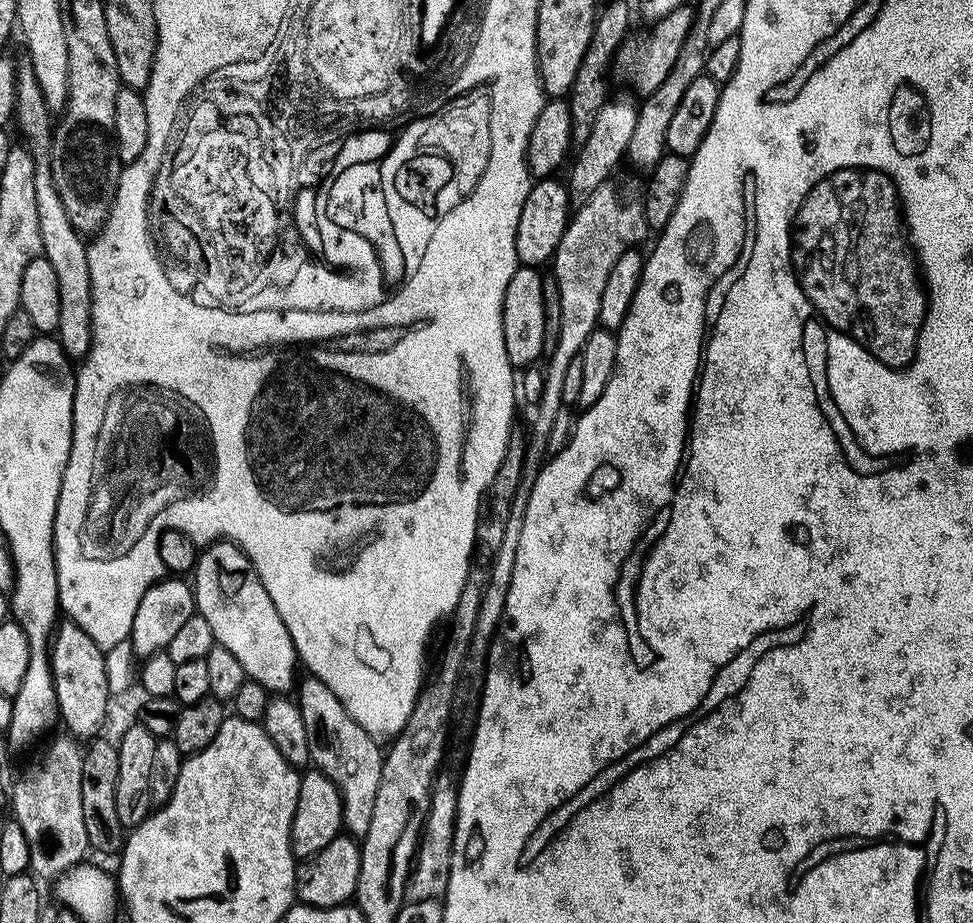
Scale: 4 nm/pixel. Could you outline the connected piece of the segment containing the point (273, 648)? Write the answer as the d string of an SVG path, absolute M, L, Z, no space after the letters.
M231 542L207 545L196 557L195 576L196 610L210 622L217 645L242 662L247 679L257 680L272 694L291 693L297 679L296 647L248 555Z

